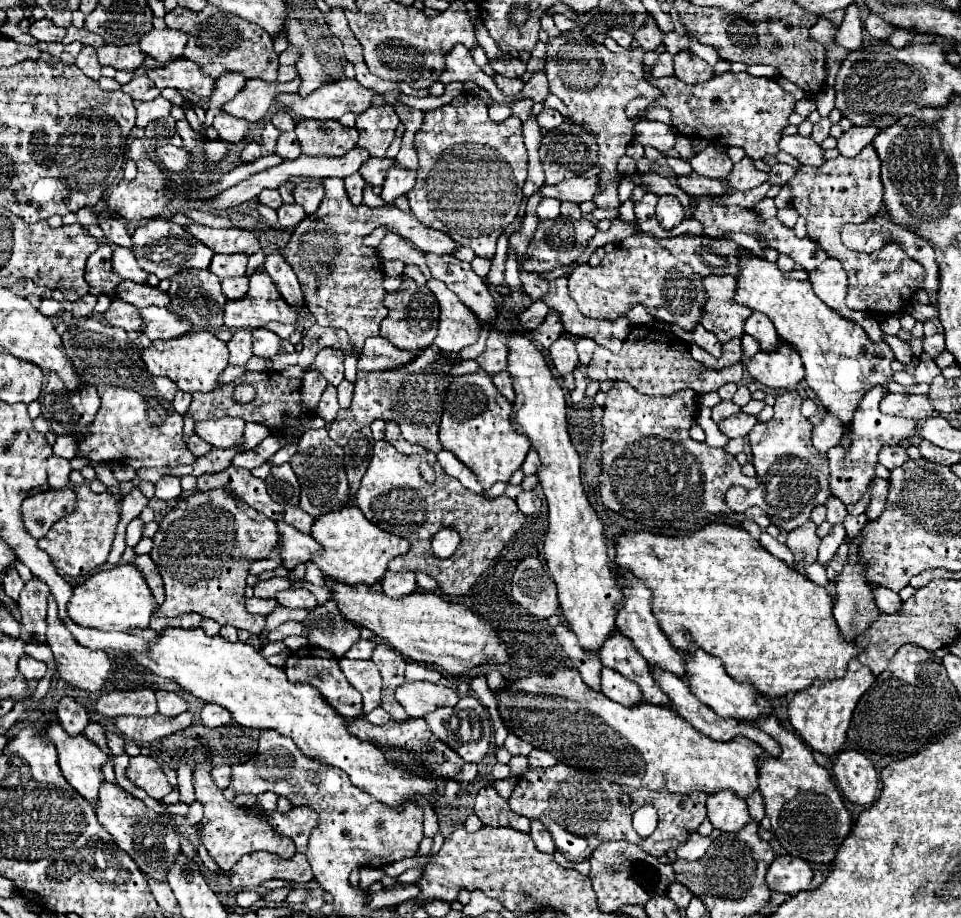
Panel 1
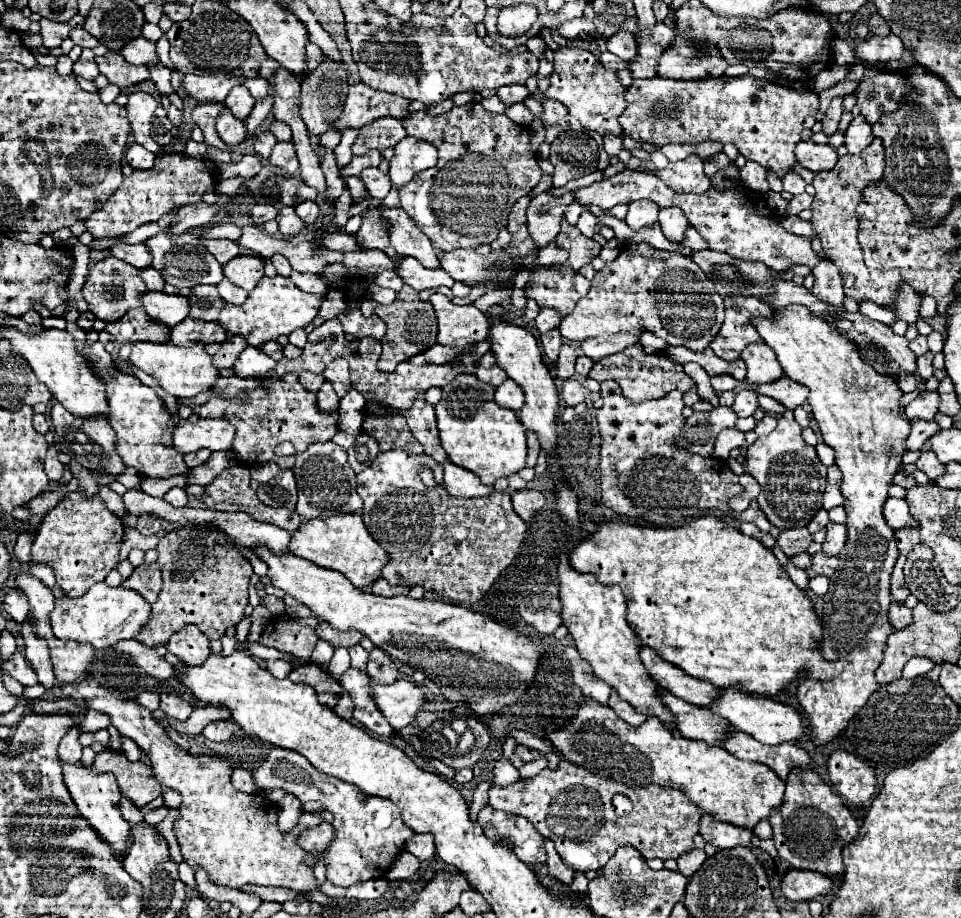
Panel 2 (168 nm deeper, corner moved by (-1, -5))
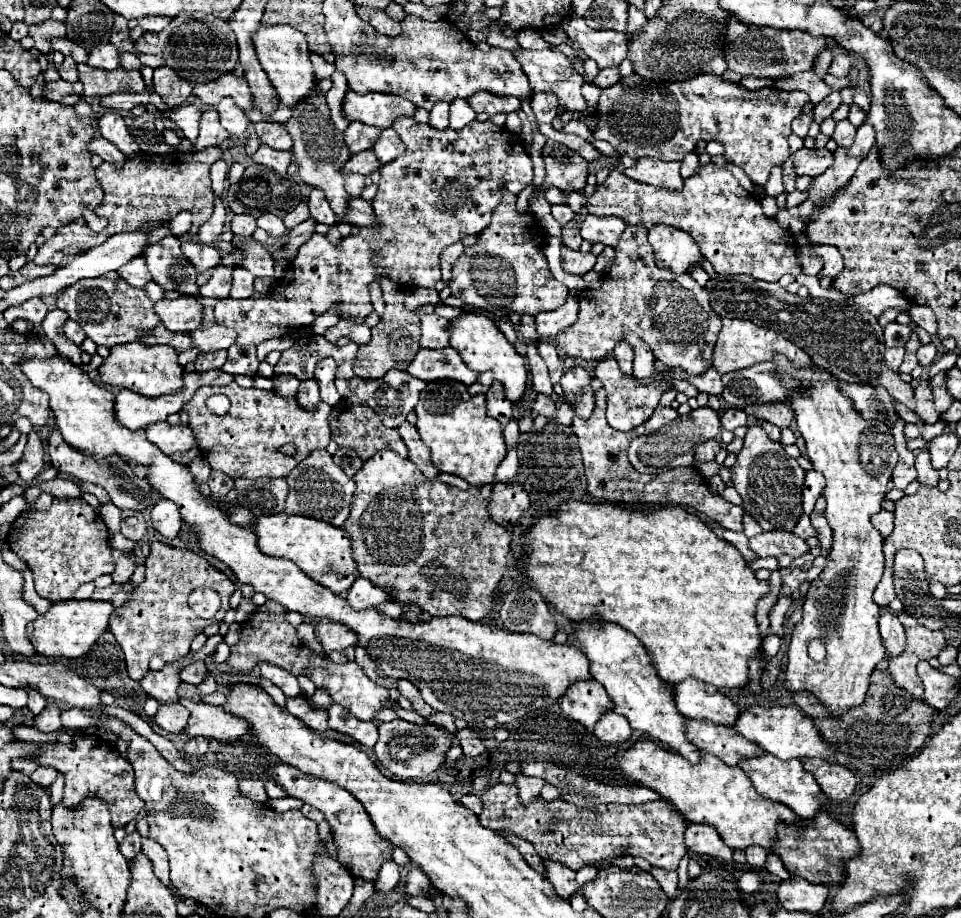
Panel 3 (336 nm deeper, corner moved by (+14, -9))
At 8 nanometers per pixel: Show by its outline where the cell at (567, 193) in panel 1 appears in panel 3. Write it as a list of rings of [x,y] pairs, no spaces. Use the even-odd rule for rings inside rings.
[[[716,164],[702,166],[692,178],[684,180],[684,190],[680,194],[672,194],[670,190],[660,190],[650,184],[640,184],[620,170],[612,170],[604,184],[598,184],[598,202],[586,204],[586,210],[596,216],[620,216],[628,224],[670,224],[684,232],[688,232],[696,244],[700,246],[702,256],[714,266],[718,274],[750,274],[758,280],[778,282],[782,274],[798,276],[802,274],[802,266],[796,258],[796,242],[788,236],[788,232],[774,220],[764,216],[760,202],[748,194],[736,178],[732,178],[728,168],[718,168]]]

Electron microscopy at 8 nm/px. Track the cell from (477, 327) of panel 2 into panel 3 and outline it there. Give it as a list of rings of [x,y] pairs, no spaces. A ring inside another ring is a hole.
[[[416,310],[420,316],[420,346],[422,348],[446,348],[450,344],[450,322],[438,314],[426,314],[424,310]]]

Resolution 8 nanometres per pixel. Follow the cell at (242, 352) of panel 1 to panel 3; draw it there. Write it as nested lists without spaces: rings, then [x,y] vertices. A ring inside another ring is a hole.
[[[216,350],[216,352],[200,352],[198,358],[194,360],[194,366],[198,372],[206,372],[206,370],[214,370],[214,368],[222,368],[226,362],[226,350]]]

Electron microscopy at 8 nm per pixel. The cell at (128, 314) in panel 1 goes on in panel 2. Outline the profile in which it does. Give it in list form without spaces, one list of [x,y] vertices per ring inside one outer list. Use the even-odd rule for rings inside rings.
[[[129,310],[119,322],[111,322],[105,330],[115,342],[167,342],[167,328],[163,322],[151,322],[143,310]]]

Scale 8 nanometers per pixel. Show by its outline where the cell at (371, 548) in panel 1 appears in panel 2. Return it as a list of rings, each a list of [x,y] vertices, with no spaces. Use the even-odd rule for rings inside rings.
[[[335,514],[331,518],[303,520],[299,530],[291,534],[289,552],[315,562],[317,566],[341,572],[357,588],[371,586],[381,576],[381,568],[389,560],[385,550],[369,536],[359,514]]]

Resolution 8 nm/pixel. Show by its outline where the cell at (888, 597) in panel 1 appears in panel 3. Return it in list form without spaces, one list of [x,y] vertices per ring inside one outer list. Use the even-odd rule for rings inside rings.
[[[882,612],[878,626],[880,626],[880,634],[884,638],[886,656],[900,654],[904,650],[904,628],[902,628],[898,616],[892,612]]]

